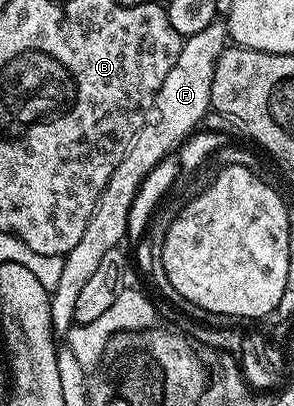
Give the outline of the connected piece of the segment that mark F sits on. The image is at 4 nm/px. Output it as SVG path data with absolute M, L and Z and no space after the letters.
M218 19L204 27L204 31L183 40L180 55L176 55L176 63L172 63L172 71L168 71L164 83L160 83L160 91L156 91L156 99L152 99L152 107L148 107L144 123L140 123L140 131L136 131L136 139L132 139L116 171L112 171L88 219L88 227L84 227L84 235L80 235L80 243L76 243L76 247L62 258L60 283L52 287L50 297L50 318L57 336L62 337L70 327L73 328L76 300L80 299L84 283L88 283L96 267L100 267L104 255L127 240L129 211L145 177L161 160L181 147L183 141L195 132L201 117L212 109L212 75L227 46L228 30Z

